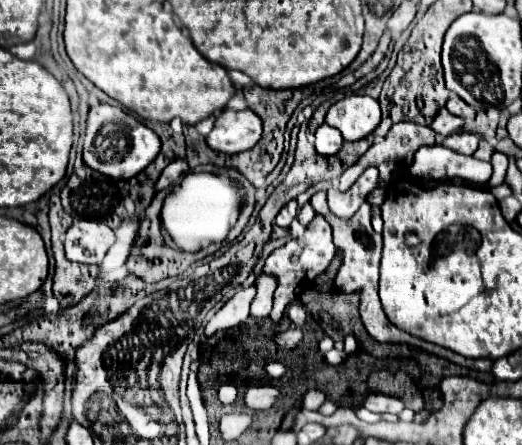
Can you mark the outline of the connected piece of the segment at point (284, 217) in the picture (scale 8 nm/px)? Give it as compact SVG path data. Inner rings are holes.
M293 200L293 202L289 202L289 204L285 204L285 206L281 208L281 212L279 212L277 218L275 218L275 224L281 226L281 228L289 228L291 222L295 220L295 216L297 216L297 202Z

